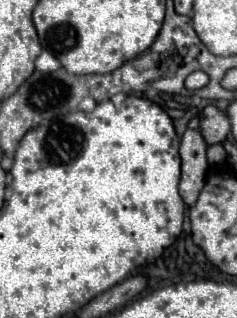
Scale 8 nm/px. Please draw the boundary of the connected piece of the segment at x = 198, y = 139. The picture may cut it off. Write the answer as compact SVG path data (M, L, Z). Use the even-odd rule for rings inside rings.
M186 130L180 140L180 158L182 158L182 180L180 196L192 206L198 200L200 190L206 184L208 162L206 162L208 144L202 138L200 130Z

